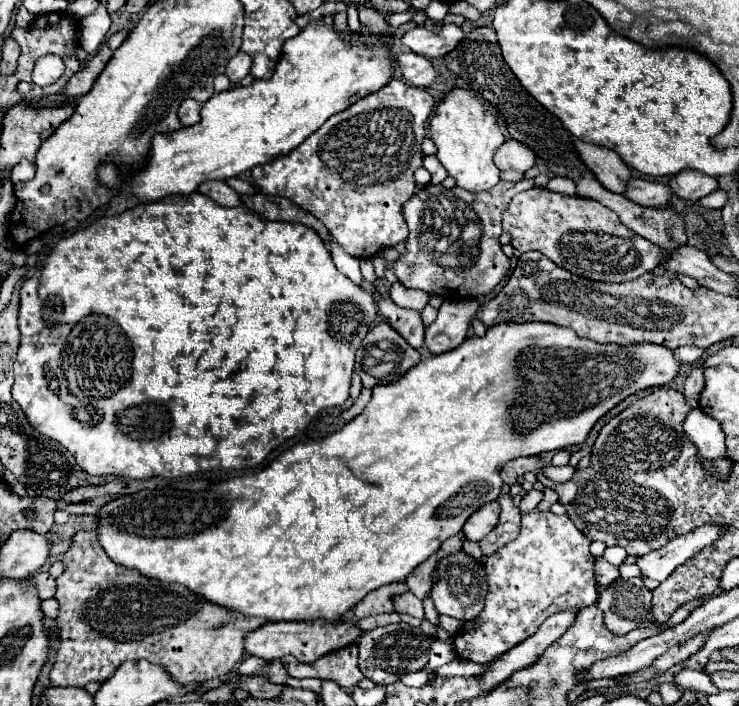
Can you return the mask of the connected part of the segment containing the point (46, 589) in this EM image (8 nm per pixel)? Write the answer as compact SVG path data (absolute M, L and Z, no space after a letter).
M48 572L36 573L30 580L34 582L34 586L36 586L36 590L38 590L38 596L40 596L42 600L54 596L54 592L56 592L56 580L54 580Z

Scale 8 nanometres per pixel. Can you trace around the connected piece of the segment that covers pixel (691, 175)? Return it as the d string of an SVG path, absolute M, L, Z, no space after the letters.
M684 170L676 176L670 178L668 186L672 188L672 192L684 200L700 200L708 194L712 194L714 190L718 190L718 180L706 174L700 174L696 170Z

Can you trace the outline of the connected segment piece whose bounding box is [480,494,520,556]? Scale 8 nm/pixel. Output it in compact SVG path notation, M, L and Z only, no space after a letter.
M506 494L506 496L500 496L498 502L502 506L500 520L498 520L496 528L480 542L484 556L494 554L498 548L506 546L520 534L520 510L514 506L512 498Z

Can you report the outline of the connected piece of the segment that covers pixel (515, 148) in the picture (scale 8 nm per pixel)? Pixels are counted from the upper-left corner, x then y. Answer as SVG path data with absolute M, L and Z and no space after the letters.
M504 142L500 150L494 154L494 164L500 170L518 170L526 172L536 164L536 156L532 150L526 150L526 146L520 146L520 142Z

